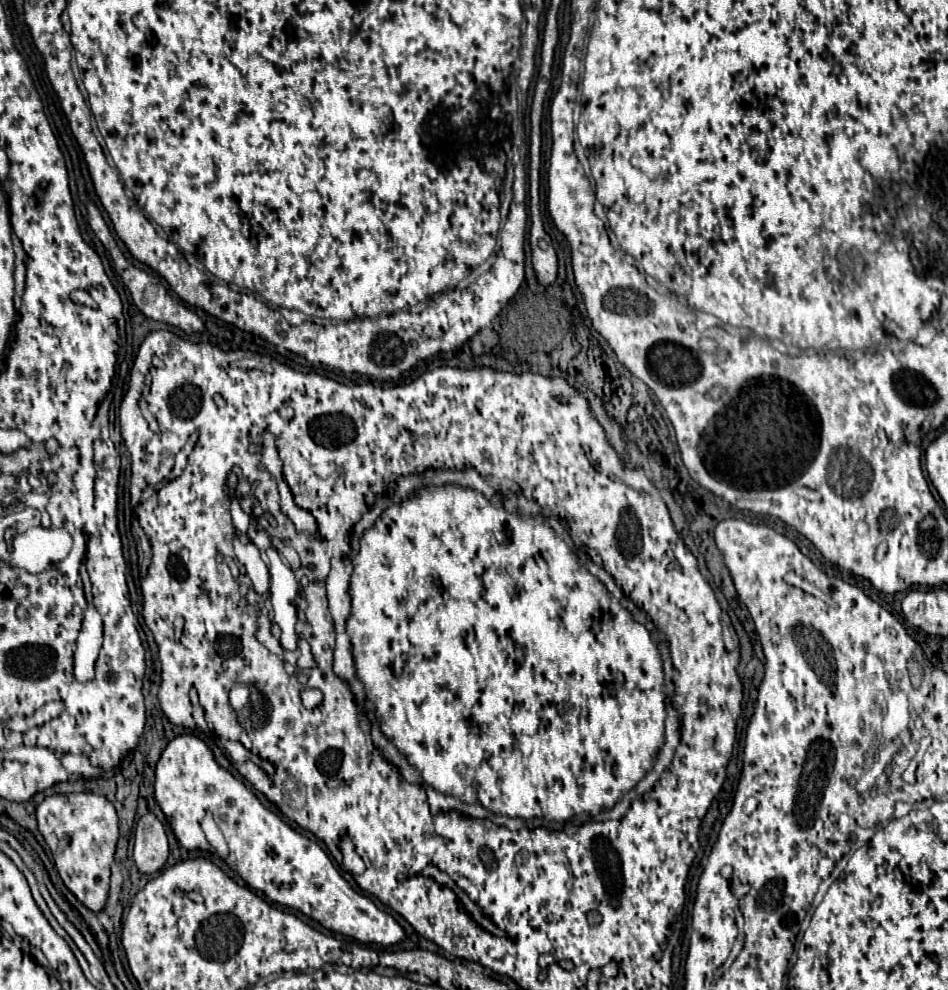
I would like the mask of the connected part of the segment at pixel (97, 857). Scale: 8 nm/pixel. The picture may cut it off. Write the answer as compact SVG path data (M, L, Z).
M72 793L50 795L38 809L38 829L44 835L56 869L64 885L92 911L102 911L108 897L110 865L114 861L114 849L118 841L118 815L114 805L96 793Z

